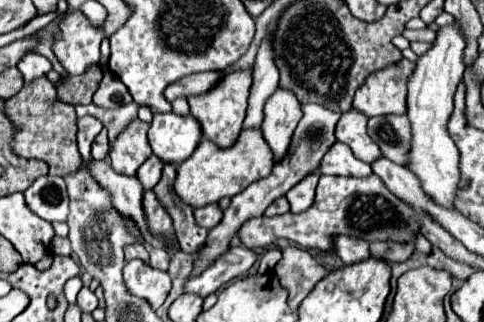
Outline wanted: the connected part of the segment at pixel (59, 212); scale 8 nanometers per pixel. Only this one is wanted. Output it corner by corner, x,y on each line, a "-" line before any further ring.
40,176
24,192
26,202
34,214
48,222
66,222
68,216
68,194
66,184
60,176

